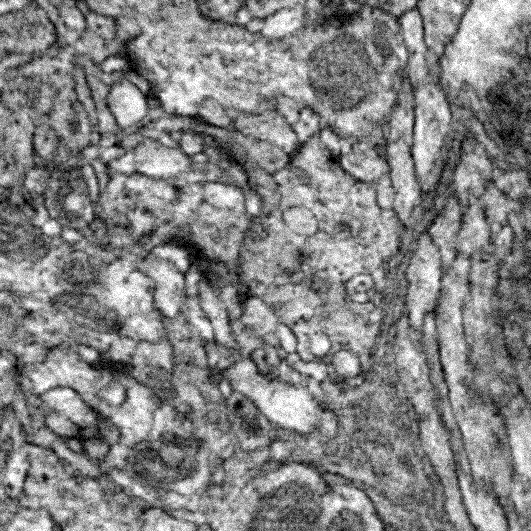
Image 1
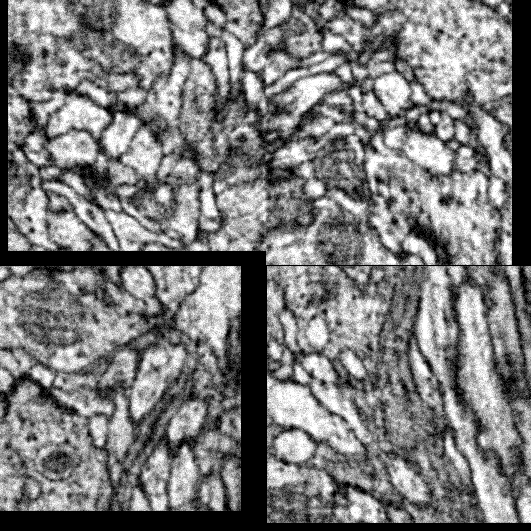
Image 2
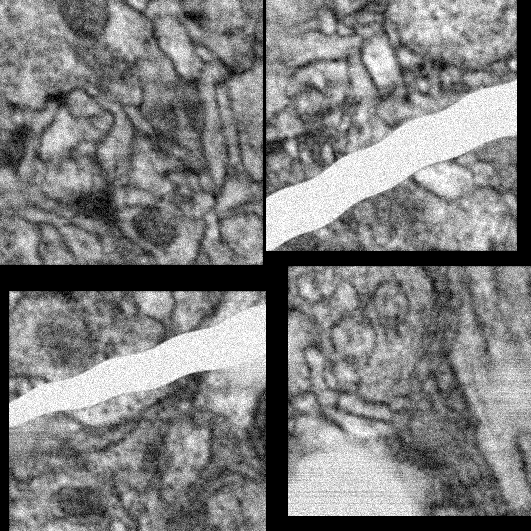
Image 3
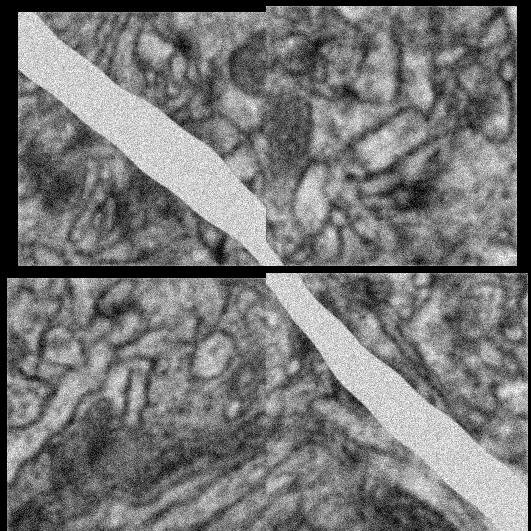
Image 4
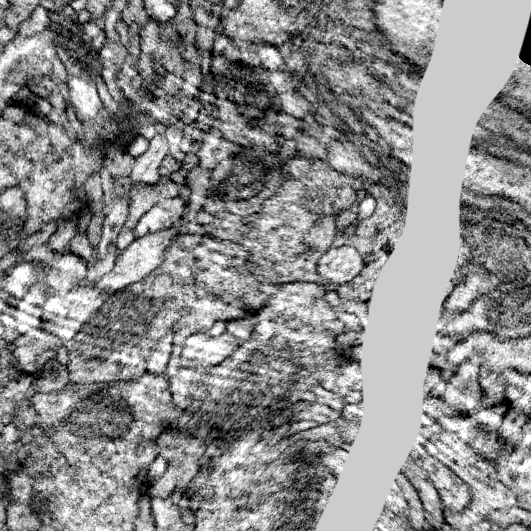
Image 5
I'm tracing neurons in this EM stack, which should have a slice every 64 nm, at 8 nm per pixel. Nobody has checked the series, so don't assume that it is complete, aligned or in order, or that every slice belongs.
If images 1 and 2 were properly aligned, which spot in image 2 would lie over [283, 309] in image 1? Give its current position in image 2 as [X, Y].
[284, 290]

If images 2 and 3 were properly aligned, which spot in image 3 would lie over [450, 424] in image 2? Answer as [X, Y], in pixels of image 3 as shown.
[473, 423]

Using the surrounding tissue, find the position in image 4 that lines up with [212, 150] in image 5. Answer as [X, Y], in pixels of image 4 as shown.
[363, 316]

